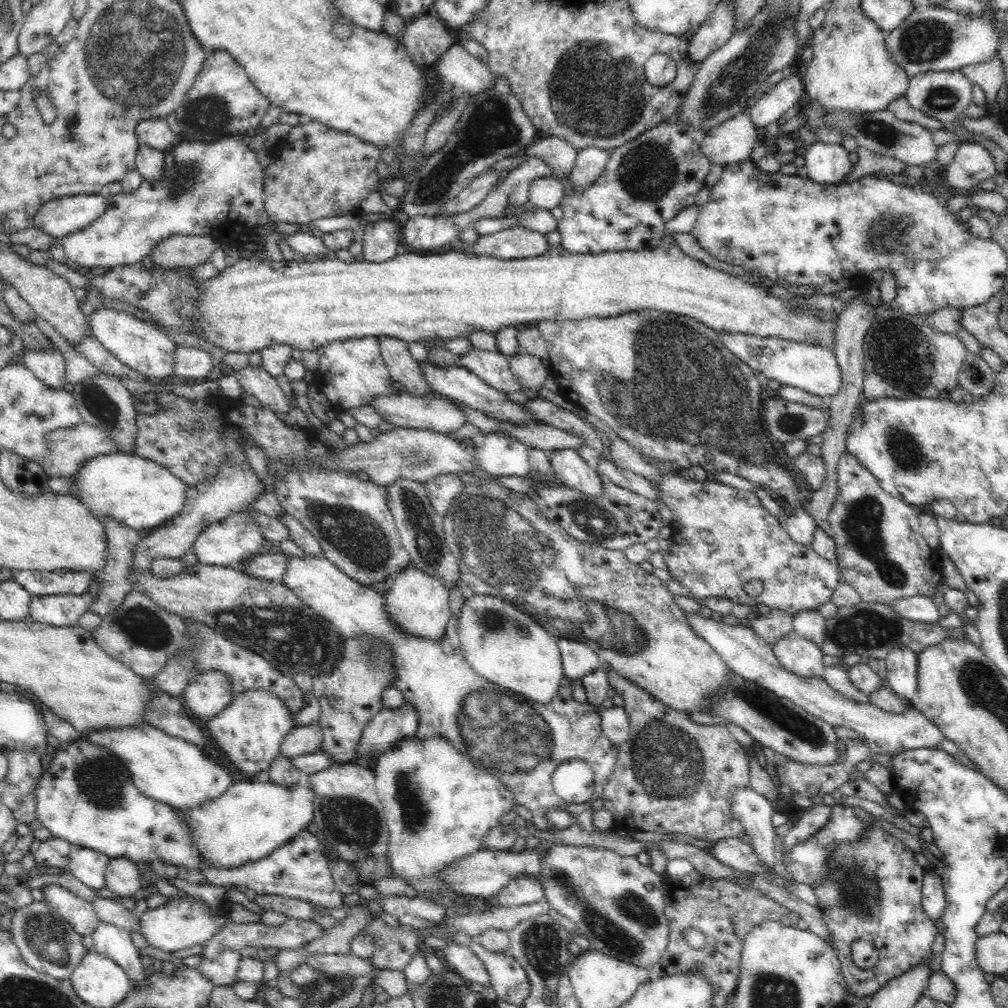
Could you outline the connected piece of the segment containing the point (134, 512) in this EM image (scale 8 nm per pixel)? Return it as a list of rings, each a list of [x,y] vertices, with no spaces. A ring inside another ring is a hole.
[[[118,452],[90,458],[72,478],[77,486],[70,495],[76,496],[102,524],[112,518],[136,531],[156,529],[176,517],[186,504],[188,485],[166,467],[136,454]]]

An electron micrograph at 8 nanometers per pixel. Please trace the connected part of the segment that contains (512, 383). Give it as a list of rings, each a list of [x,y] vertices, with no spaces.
[[[473,346],[464,355],[459,356],[459,362],[504,394],[520,392],[522,388],[510,370],[508,356],[500,351],[488,352]]]

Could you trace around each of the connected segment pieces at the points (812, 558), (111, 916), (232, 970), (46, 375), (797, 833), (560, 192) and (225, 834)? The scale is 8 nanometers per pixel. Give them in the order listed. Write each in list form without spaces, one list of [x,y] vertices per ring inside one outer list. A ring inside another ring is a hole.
[[[675,473],[668,474],[652,484],[662,502],[671,510],[673,517],[670,525],[672,542],[668,554],[664,556],[665,568],[672,579],[692,593],[692,597],[723,597],[730,599],[733,604],[746,604],[752,608],[766,605],[770,609],[794,616],[802,610],[816,611],[834,595],[840,584],[840,575],[835,563],[818,555],[811,546],[794,542],[787,534],[785,526],[781,526],[777,516],[773,516],[760,503],[755,492],[739,490],[707,479],[704,482],[693,481]],[[752,579],[762,580],[764,590],[758,597],[749,596],[744,591],[744,584]]]
[[[96,897],[92,900],[99,920],[131,931],[140,930],[140,919],[135,911],[130,911],[113,899]]]
[[[224,950],[216,960],[202,960],[198,971],[216,986],[231,986],[237,980],[242,957],[236,950]]]
[[[57,348],[25,349],[19,361],[50,388],[60,390],[66,384],[64,357]]]
[[[823,803],[813,805],[809,809],[804,809],[800,812],[800,817],[797,818],[794,826],[790,828],[786,835],[782,836],[784,847],[783,858],[794,845],[806,840],[817,830],[820,830],[828,822],[831,812],[832,807]]]
[[[541,176],[535,178],[529,188],[528,204],[552,211],[564,198],[564,185],[558,177]]]
[[[307,776],[298,786],[278,786],[275,782],[260,782],[257,779],[232,783],[229,789],[214,800],[206,801],[197,807],[177,809],[177,814],[183,818],[187,830],[191,832],[191,843],[195,846],[199,856],[218,868],[238,868],[238,866],[252,864],[260,858],[266,858],[270,852],[288,842],[307,828],[313,820],[313,790]]]

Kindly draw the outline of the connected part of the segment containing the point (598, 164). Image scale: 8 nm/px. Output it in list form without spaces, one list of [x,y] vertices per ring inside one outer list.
[[[594,146],[583,148],[577,152],[576,164],[572,168],[572,172],[569,174],[569,182],[575,190],[586,190],[586,187],[596,182],[597,176],[602,174],[602,171],[606,168],[607,160],[609,159],[609,151],[605,151]]]

